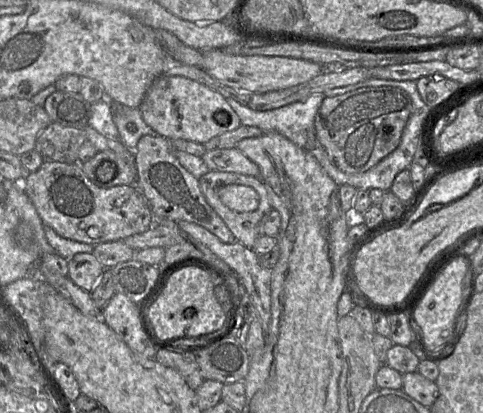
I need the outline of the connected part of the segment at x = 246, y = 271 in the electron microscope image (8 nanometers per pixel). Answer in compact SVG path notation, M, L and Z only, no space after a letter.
M178 221L179 228L190 237L200 241L208 247L218 258L225 262L229 268L240 278L245 291L250 296L251 301L257 311L261 326L264 330L265 342L268 327L271 321L271 277L272 270L262 267L259 263L259 256L252 250L245 247L240 242L227 244L222 242L217 236L207 229L186 221Z

